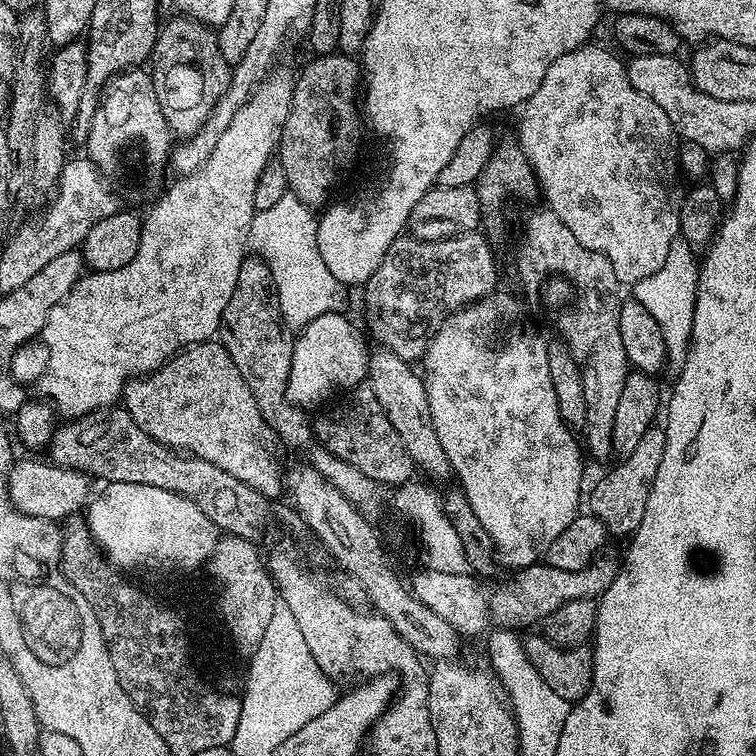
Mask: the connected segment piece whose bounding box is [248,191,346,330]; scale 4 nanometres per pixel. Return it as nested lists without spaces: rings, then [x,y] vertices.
[[[287,192],[275,206],[270,206],[270,210],[257,212],[252,217],[252,228],[248,232],[248,243],[257,253],[264,254],[268,248],[266,261],[270,270],[273,272],[273,278],[277,282],[277,296],[280,299],[281,318],[285,324],[292,330],[299,330],[314,322],[314,318],[322,318],[322,314],[331,312],[343,313],[344,309],[344,292],[346,286],[326,270],[326,262],[318,254],[315,233],[316,220],[313,219],[313,209],[307,208],[304,203],[297,198],[292,192]]]

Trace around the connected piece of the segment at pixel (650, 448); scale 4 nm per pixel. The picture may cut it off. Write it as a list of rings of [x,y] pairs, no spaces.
[[[654,426],[642,434],[638,447],[628,456],[623,457],[600,481],[592,492],[591,515],[596,516],[607,526],[609,533],[621,532],[624,538],[632,533],[642,522],[642,514],[646,514],[646,502],[650,498],[650,486],[654,486],[654,478],[658,474],[658,466],[662,466],[662,453],[666,451],[666,434],[663,427]]]

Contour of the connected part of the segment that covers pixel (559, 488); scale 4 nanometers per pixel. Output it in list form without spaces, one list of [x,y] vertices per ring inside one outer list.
[[[502,290],[504,300],[504,310],[508,318],[508,340],[506,346],[502,338],[494,332],[494,326],[490,326],[484,318],[478,318],[470,314],[468,307],[452,313],[447,320],[440,323],[440,329],[432,335],[432,341],[428,343],[428,349],[425,350],[422,357],[422,375],[424,385],[426,386],[426,398],[430,402],[430,418],[434,422],[434,430],[438,430],[438,442],[442,442],[442,450],[446,450],[446,458],[450,458],[450,466],[455,479],[460,479],[458,484],[459,491],[466,494],[470,506],[474,506],[474,514],[478,514],[478,522],[486,526],[486,534],[490,534],[492,543],[496,550],[496,559],[501,565],[504,564],[511,570],[529,568],[531,564],[541,563],[544,550],[574,522],[574,518],[581,511],[580,508],[580,483],[584,480],[584,460],[581,445],[572,435],[573,429],[564,423],[558,410],[558,398],[554,398],[554,382],[550,382],[550,366],[546,366],[546,350],[548,344],[540,341],[536,337],[536,332],[530,325],[524,321],[524,312],[520,309],[521,301],[515,295]]]

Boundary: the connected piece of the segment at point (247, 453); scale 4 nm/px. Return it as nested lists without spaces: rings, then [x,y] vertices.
[[[215,339],[192,344],[183,352],[176,353],[155,372],[129,380],[124,387],[122,404],[127,408],[130,418],[134,418],[134,422],[138,422],[138,426],[142,426],[142,430],[146,430],[146,434],[160,444],[173,448],[175,452],[202,458],[226,470],[226,474],[234,474],[238,482],[246,482],[246,486],[258,490],[266,498],[273,498],[282,492],[282,468],[280,472],[280,464],[272,453],[274,433],[263,420],[262,411],[234,360]]]

